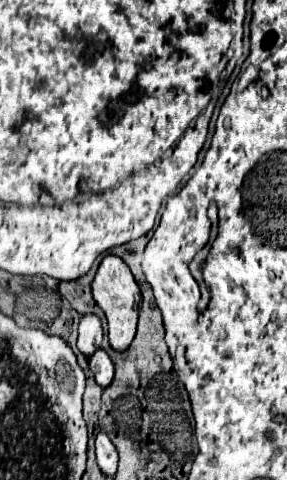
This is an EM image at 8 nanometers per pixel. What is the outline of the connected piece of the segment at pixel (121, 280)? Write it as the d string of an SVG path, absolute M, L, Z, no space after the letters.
M106 256L96 272L96 278L92 282L92 294L96 304L102 308L106 322L108 322L108 338L110 346L116 352L122 352L130 346L136 334L136 322L138 322L138 304L140 304L140 288L130 272L130 268L124 264L118 256Z

